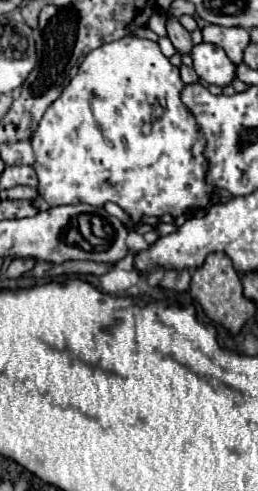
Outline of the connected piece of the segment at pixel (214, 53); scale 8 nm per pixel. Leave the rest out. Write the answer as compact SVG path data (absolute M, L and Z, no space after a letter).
M210 43L194 45L190 51L192 67L208 83L214 85L228 85L236 77L236 65L226 57L224 49Z

